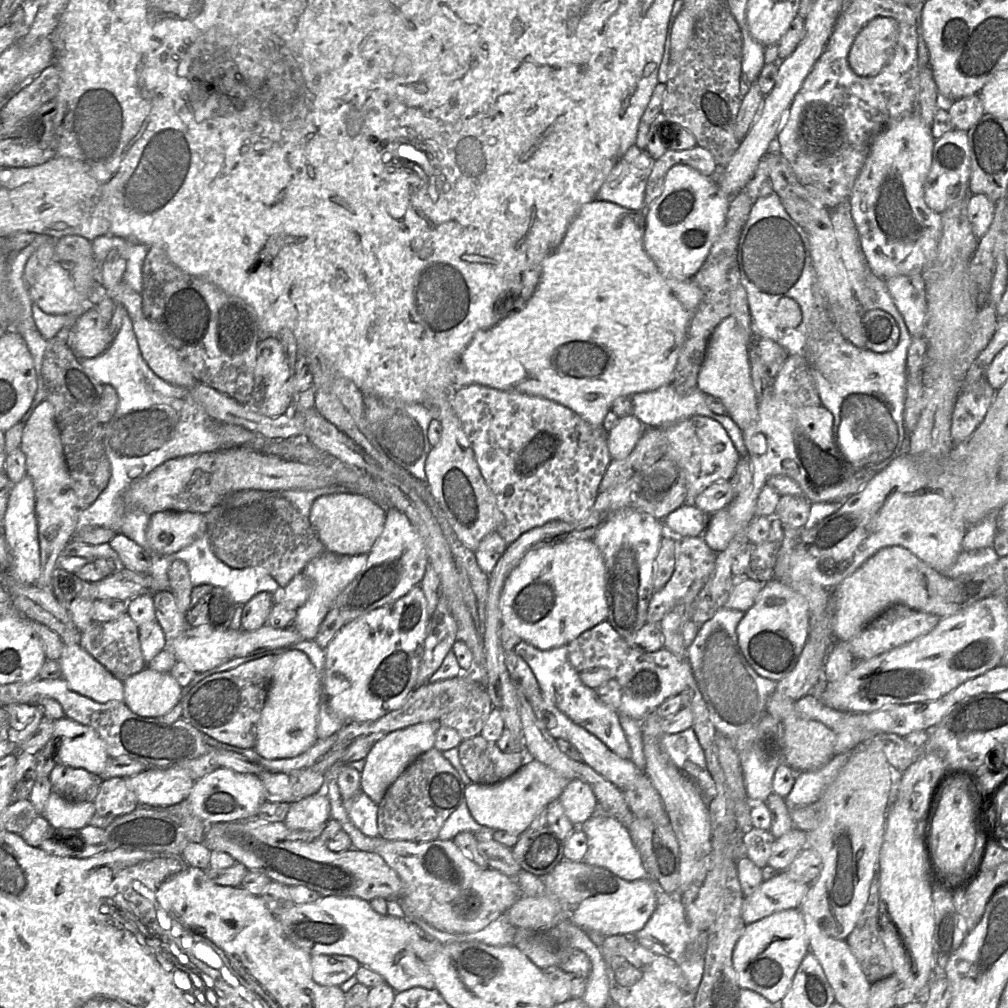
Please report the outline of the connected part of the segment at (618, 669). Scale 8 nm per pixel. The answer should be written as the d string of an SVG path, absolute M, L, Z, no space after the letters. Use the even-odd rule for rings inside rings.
M607 621L601 622L585 631L568 644L568 661L578 672L596 667L607 668L613 672L614 679L619 683L622 692L621 702L617 711L637 721L642 721L669 697L683 693L689 684L690 665L688 661L677 658L664 648L650 653L639 652L631 648Z

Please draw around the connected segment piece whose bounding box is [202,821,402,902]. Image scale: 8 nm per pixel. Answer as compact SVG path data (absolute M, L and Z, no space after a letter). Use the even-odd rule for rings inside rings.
M217 822L207 824L207 831L205 833L202 844L205 845L210 851L225 852L230 855L236 862L243 864L249 871L259 871L269 877L272 881L284 884L287 886L305 886L317 893L320 896L340 896L340 897L356 897L366 901L371 901L374 898L398 899L402 894L402 882L398 874L393 870L384 859L376 853L359 851L354 848L342 852L332 852L327 847L327 842L333 838L336 834L331 836L325 836L325 833L307 833L306 830L292 830L289 829L283 822Z

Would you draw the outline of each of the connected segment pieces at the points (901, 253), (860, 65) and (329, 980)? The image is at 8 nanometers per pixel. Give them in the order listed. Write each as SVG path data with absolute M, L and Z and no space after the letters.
M914 113L893 121L873 140L849 196L851 217L867 267L871 273L884 280L922 273L937 255L942 236L941 215L929 208L924 200L924 185L931 167L934 143L931 126Z
M879 16L856 36L848 55L851 69L861 76L877 75L892 59L898 39L898 24Z
M313 955L311 968L313 980L322 986L340 986L355 976L361 964L345 955Z

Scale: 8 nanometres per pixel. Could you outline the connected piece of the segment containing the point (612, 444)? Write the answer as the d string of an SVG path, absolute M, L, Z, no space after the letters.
M634 415L619 418L616 426L607 433L610 456L613 460L627 458L644 432L644 424Z

